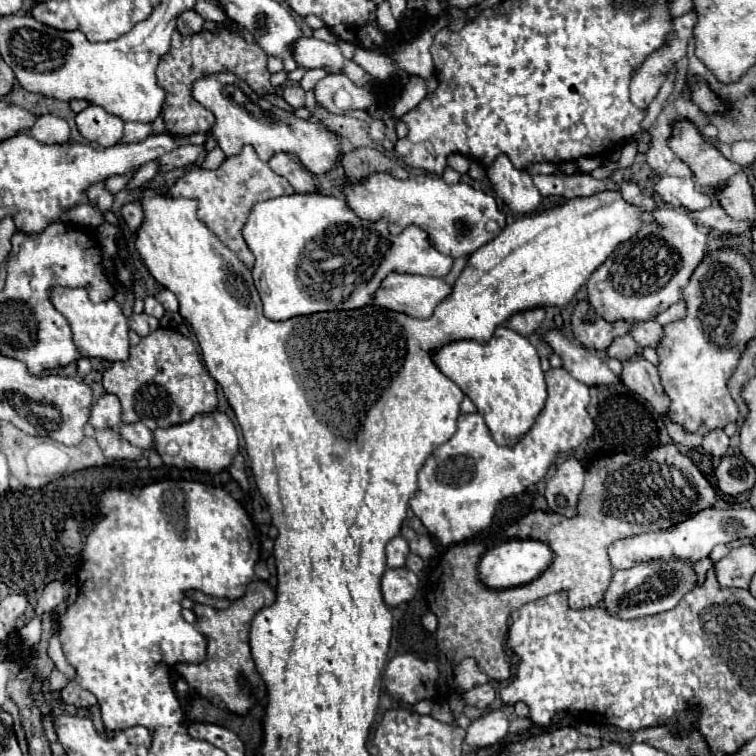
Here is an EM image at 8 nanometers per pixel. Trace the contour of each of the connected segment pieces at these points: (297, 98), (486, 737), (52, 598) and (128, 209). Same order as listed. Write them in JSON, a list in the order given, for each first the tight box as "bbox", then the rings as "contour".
[{"bbox":[282,85,304,107],"contour":[[[286,85],[282,97],[290,107],[304,107],[304,91],[300,85]]]},{"bbox":[466,711,508,747],"contour":[[[490,711],[472,721],[466,729],[466,743],[470,747],[490,747],[508,733],[508,719],[502,711]]]},{"bbox":[35,581,66,615],"contour":[[[53,581],[46,585],[35,607],[37,615],[51,612],[66,596],[65,585],[60,581]]]},{"bbox":[120,201,142,231],"contour":[[[138,201],[122,205],[122,207],[120,207],[120,215],[124,217],[126,225],[128,225],[132,231],[136,231],[136,229],[140,227],[140,223],[142,223],[142,207],[140,207]]]}]

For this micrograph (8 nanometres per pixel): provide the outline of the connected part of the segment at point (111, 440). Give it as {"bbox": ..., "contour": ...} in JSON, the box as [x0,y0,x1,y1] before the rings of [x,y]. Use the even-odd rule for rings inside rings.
{"bbox":[96,429,142,459],"contour":[[[98,429],[96,441],[108,459],[140,459],[142,449],[130,445],[116,429]]]}

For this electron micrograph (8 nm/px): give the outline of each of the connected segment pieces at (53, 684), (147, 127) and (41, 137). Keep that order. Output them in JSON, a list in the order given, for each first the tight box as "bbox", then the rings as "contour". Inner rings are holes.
[{"bbox":[49,668,69,691],"contour":[[[57,668],[52,670],[49,677],[50,689],[54,691],[61,691],[69,682],[67,677],[61,673]]]},{"bbox":[120,121,152,143],"contour":[[[128,121],[124,125],[124,137],[122,137],[120,143],[138,143],[138,141],[144,141],[150,133],[152,133],[152,123]]]},{"bbox":[30,113,70,145],"contour":[[[46,113],[46,115],[40,115],[36,119],[36,123],[30,129],[30,135],[36,141],[48,143],[48,145],[52,145],[52,143],[66,143],[68,137],[70,137],[70,127],[68,127],[68,123],[64,119]]]}]

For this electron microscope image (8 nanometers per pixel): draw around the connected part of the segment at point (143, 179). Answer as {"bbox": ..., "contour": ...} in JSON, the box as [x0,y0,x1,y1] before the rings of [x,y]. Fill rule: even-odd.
{"bbox":[127,159,159,189],"contour":[[[158,159],[150,161],[138,168],[133,178],[129,181],[127,188],[136,189],[150,180],[152,180],[159,173]]]}

